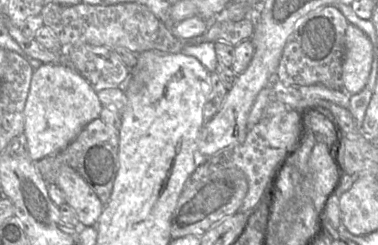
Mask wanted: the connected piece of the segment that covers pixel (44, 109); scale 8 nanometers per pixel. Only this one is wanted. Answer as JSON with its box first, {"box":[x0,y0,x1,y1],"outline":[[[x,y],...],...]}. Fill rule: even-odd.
{"box":[23,62,103,162],"outline":[[[66,62],[42,64],[33,72],[24,108],[23,133],[27,138],[29,158],[37,162],[44,157],[63,151],[91,121],[100,117],[102,109],[103,105],[97,91],[70,64]]]}

